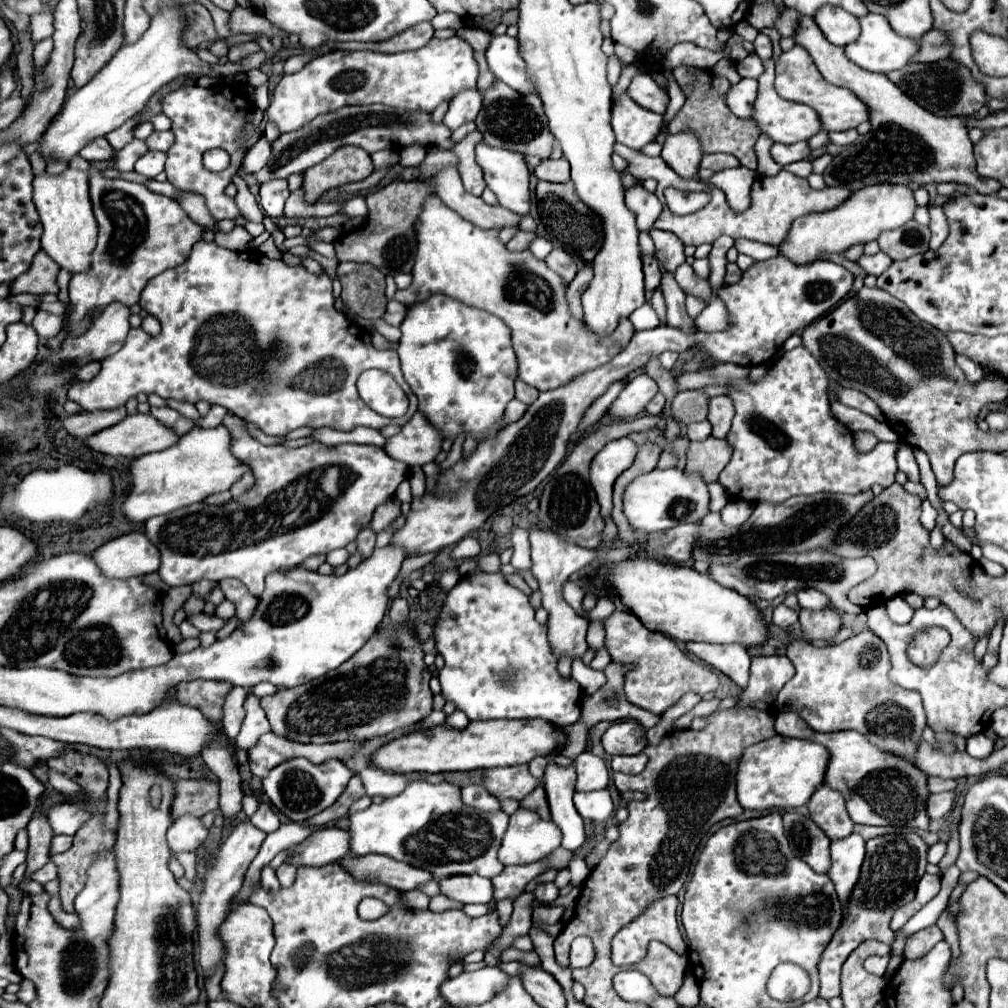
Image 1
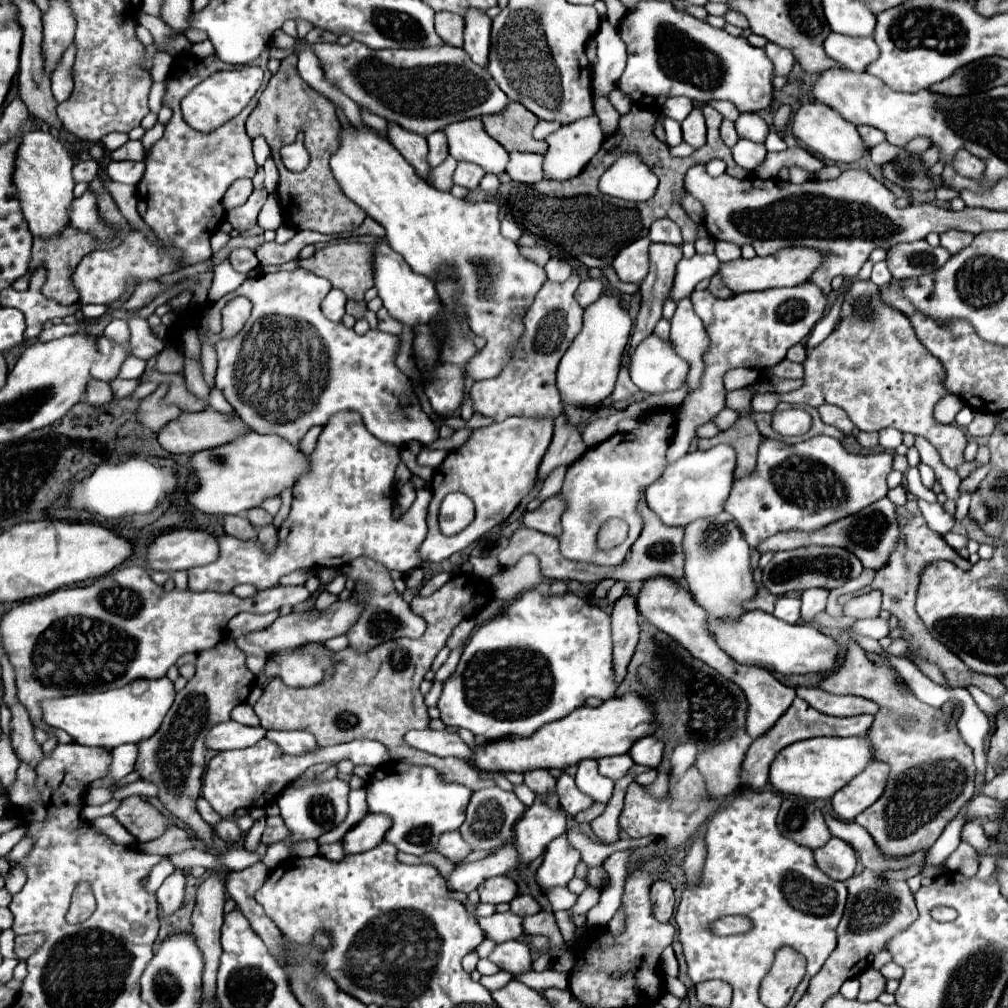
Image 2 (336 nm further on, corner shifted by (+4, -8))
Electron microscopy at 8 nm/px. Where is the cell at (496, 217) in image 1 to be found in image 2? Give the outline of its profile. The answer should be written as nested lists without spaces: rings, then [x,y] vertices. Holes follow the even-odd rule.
[[[388,123],[388,139],[390,143],[402,153],[402,157],[406,161],[410,161],[410,165],[416,169],[416,173],[430,181],[430,171],[432,167],[426,163],[426,153],[428,153],[428,145],[426,145],[426,137],[418,137],[416,133],[404,133],[404,129],[398,129],[398,125],[390,125]]]

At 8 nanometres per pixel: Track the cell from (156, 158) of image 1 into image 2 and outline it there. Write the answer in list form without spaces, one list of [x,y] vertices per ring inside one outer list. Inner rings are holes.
[[[110,161],[106,167],[112,181],[126,183],[126,185],[138,185],[144,177],[144,163],[142,161]]]

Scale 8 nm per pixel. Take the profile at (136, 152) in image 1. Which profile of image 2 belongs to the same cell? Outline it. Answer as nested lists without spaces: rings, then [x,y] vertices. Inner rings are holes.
[[[86,191],[82,197],[74,199],[74,205],[70,209],[70,227],[90,229],[90,233],[102,241],[112,235],[112,229],[98,221],[98,205],[92,191]]]

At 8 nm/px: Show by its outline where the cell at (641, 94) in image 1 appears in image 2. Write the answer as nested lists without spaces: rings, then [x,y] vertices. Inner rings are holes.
[[[672,97],[662,105],[662,115],[674,121],[684,121],[686,115],[692,111],[692,101],[688,97]]]

